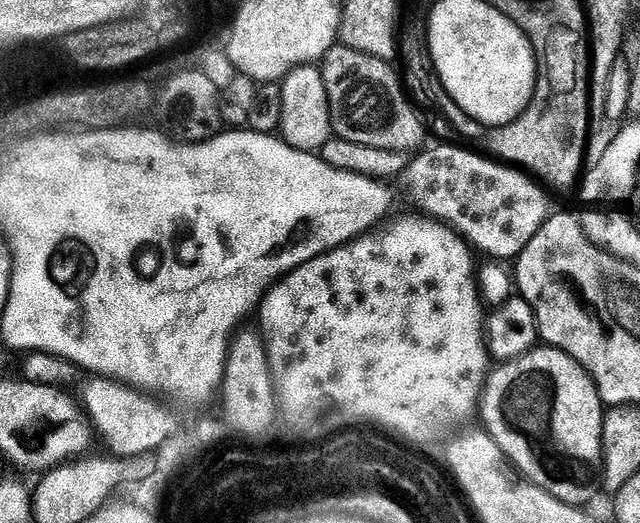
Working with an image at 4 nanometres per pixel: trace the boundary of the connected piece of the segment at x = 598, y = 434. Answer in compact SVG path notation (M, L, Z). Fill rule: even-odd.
M533 348L528 353L524 353L520 357L511 359L507 363L508 366L504 371L493 369L490 377L486 383L486 393L482 399L482 422L484 422L490 428L490 433L495 438L496 443L500 445L501 450L509 459L512 458L516 461L516 466L525 474L527 481L531 485L542 488L546 492L550 492L550 496L554 496L558 500L562 500L567 506L583 507L584 502L588 502L596 494L596 489L599 491L602 486L602 471L604 468L604 416L606 413L606 407L603 402L600 401L600 391L597 390L595 382L592 381L592 375L588 373L584 367L570 357L568 354L564 354L561 350L555 348ZM504 410L508 413L508 418L512 421L512 430L508 426L504 426Z

